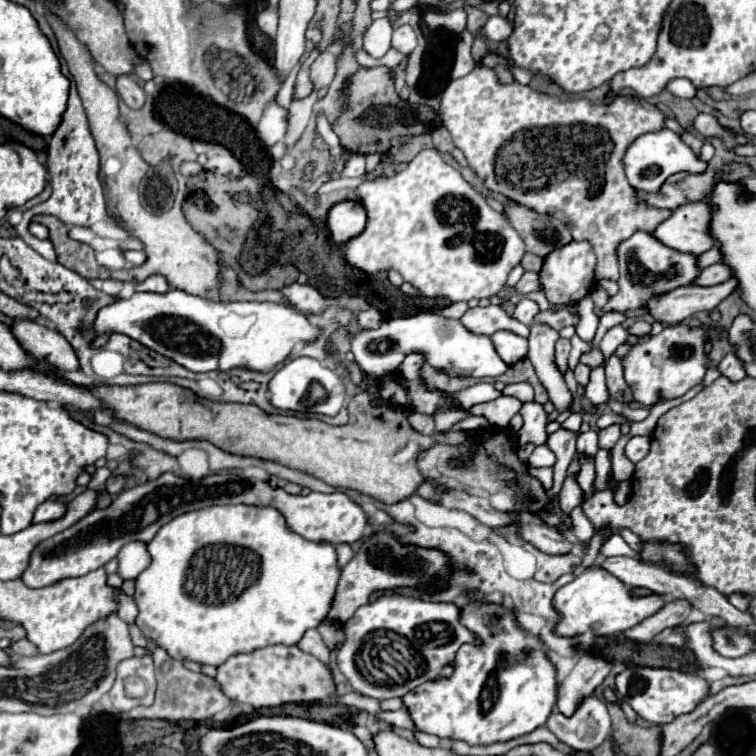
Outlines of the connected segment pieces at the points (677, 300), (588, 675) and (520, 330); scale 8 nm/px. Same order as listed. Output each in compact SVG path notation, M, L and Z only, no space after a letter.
M731 276L729 280L717 284L717 286L687 286L687 288L675 288L673 292L661 296L661 298L653 298L649 300L647 308L651 310L651 314L659 320L659 322L667 322L667 324L679 324L685 318L705 310L705 312L713 312L721 300L725 300L727 296L731 296L733 292L737 292L739 288L739 280L735 276Z
M581 650L577 666L559 686L557 712L561 712L563 716L575 714L579 702L583 702L583 698L591 696L593 690L601 686L601 682L611 672L611 668L613 664L609 660L591 656L587 650Z
M489 304L487 308L481 308L481 306L469 308L461 318L461 322L465 328L469 328L475 334L493 336L499 330L509 330L523 338L529 336L529 326L521 324L519 320L509 316L501 306L493 306L493 304Z

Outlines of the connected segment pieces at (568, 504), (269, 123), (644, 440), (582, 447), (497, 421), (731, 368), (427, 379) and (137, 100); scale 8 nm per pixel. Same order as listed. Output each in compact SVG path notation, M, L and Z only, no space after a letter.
M575 458L567 470L567 478L563 482L563 488L559 492L559 502L561 502L561 510L563 512L571 512L575 506L581 506L583 502L583 490L579 490L579 486L575 486L575 474L579 474L579 466L575 466Z
M275 100L267 106L267 110L263 112L263 118L257 126L257 134L259 138L263 140L265 146L273 146L275 142L283 140L285 138L285 132L287 132L287 120L289 120L289 114L287 110L283 110Z
M635 436L627 442L625 446L625 456L631 460L631 462L639 462L641 458L647 456L647 450L649 450L649 438L647 436Z
M585 432L577 436L577 454L587 454L589 458L593 458L597 450L597 432Z
M501 396L493 402L487 402L487 404L477 404L473 406L469 412L471 414L481 414L489 420L491 426L497 426L497 428L505 428L509 424L509 420L521 410L523 402L517 400L517 398L511 398L511 396Z
M729 352L721 362L719 362L719 370L723 376L727 376L731 382L737 382L737 380L743 380L747 374L745 374L745 368L743 368L743 360L735 354L735 352Z
M425 364L419 370L419 376L429 390L443 390L443 388L455 388L457 386L457 378L447 378L445 374L433 370L429 364Z
M119 76L117 78L117 92L129 108L137 110L145 104L145 92L131 76Z

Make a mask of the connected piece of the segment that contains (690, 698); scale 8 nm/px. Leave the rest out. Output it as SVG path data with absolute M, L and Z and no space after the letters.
M623 666L623 670L617 674L617 692L635 710L639 718L651 724L667 724L681 714L693 712L707 698L709 684L691 672L669 668Z

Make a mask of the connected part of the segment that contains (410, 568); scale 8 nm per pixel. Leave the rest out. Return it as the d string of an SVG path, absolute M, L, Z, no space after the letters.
M377 528L363 540L359 552L351 558L351 562L347 566L343 566L343 572L341 572L341 578L337 584L335 602L333 602L333 608L327 616L327 620L333 624L339 624L339 626L345 624L351 618L351 614L355 614L355 610L359 606L367 604L369 596L379 590L421 588L429 594L443 592L449 586L451 572L453 572L451 560L447 558L447 554L443 554L443 550L421 548L415 544L403 544L393 534L393 530Z

